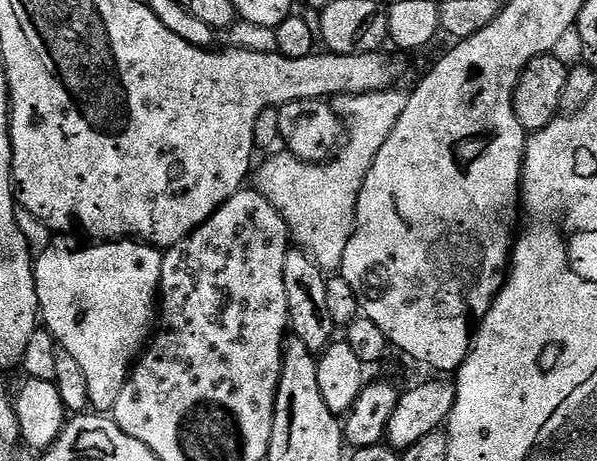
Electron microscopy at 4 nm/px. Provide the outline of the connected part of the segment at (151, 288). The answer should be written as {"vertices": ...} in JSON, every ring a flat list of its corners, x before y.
{"vertices":[[111,239,106,243,91,243,88,249,70,249,52,243,34,258,33,264,42,324,54,335,58,347,77,359,77,367,81,367,89,385,90,408,103,415,110,414,157,321,163,253,138,239]]}

